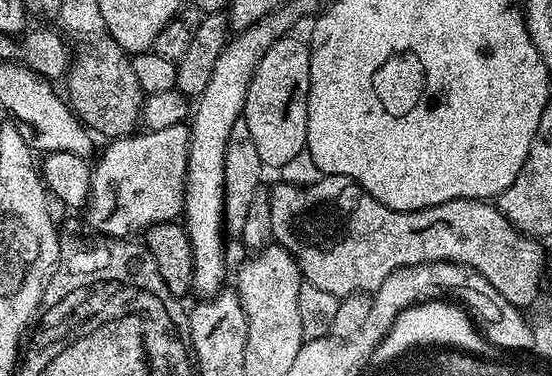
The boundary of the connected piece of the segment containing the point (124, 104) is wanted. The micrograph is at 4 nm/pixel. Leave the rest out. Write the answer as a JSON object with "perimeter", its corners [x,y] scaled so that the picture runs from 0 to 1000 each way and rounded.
{"perimeter":[[[165,98],[145,136],[134,138],[121,181],[118,261],[143,324],[167,351],[196,359],[196,372],[239,356],[255,327],[261,247],[241,197],[239,149],[197,98]]]}

